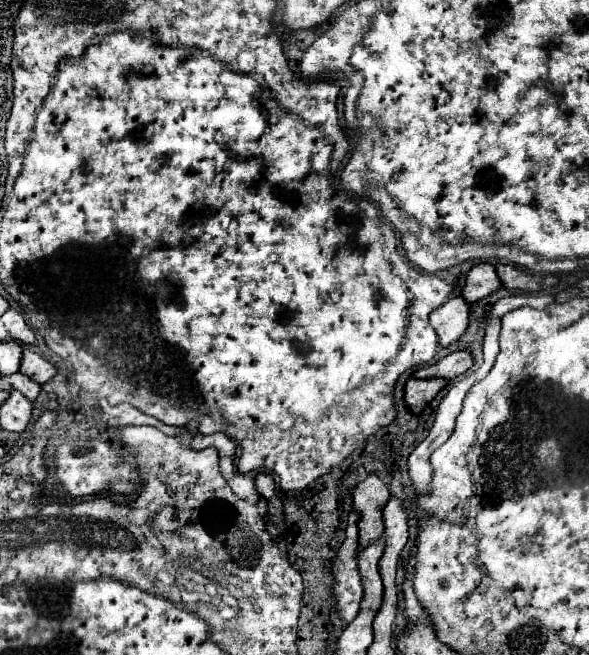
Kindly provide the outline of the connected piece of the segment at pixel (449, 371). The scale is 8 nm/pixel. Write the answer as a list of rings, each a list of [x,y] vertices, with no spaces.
[[[452,352],[446,358],[442,358],[440,362],[436,362],[434,366],[418,368],[414,372],[414,378],[420,378],[420,380],[428,380],[428,378],[452,380],[452,378],[464,374],[470,366],[472,366],[472,356],[468,352]]]

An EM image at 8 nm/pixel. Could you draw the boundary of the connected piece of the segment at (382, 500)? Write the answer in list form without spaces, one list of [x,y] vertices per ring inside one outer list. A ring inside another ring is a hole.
[[[370,474],[354,488],[354,508],[360,512],[360,548],[364,548],[368,540],[376,540],[376,536],[384,534],[382,510],[388,498],[388,486],[380,480],[378,474]]]

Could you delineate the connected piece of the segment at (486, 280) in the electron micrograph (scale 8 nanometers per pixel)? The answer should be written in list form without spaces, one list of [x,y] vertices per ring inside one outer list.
[[[482,262],[482,264],[476,264],[468,276],[466,276],[466,286],[462,290],[462,296],[468,304],[474,304],[482,298],[486,298],[488,294],[492,294],[494,290],[498,290],[502,284],[496,276],[496,270],[492,264],[488,262]]]

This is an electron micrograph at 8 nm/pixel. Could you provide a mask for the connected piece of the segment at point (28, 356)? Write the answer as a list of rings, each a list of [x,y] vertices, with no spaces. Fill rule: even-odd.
[[[24,350],[20,372],[26,374],[28,378],[36,380],[38,384],[44,384],[56,374],[56,368],[50,362],[46,362],[40,354],[36,354],[32,350]]]

